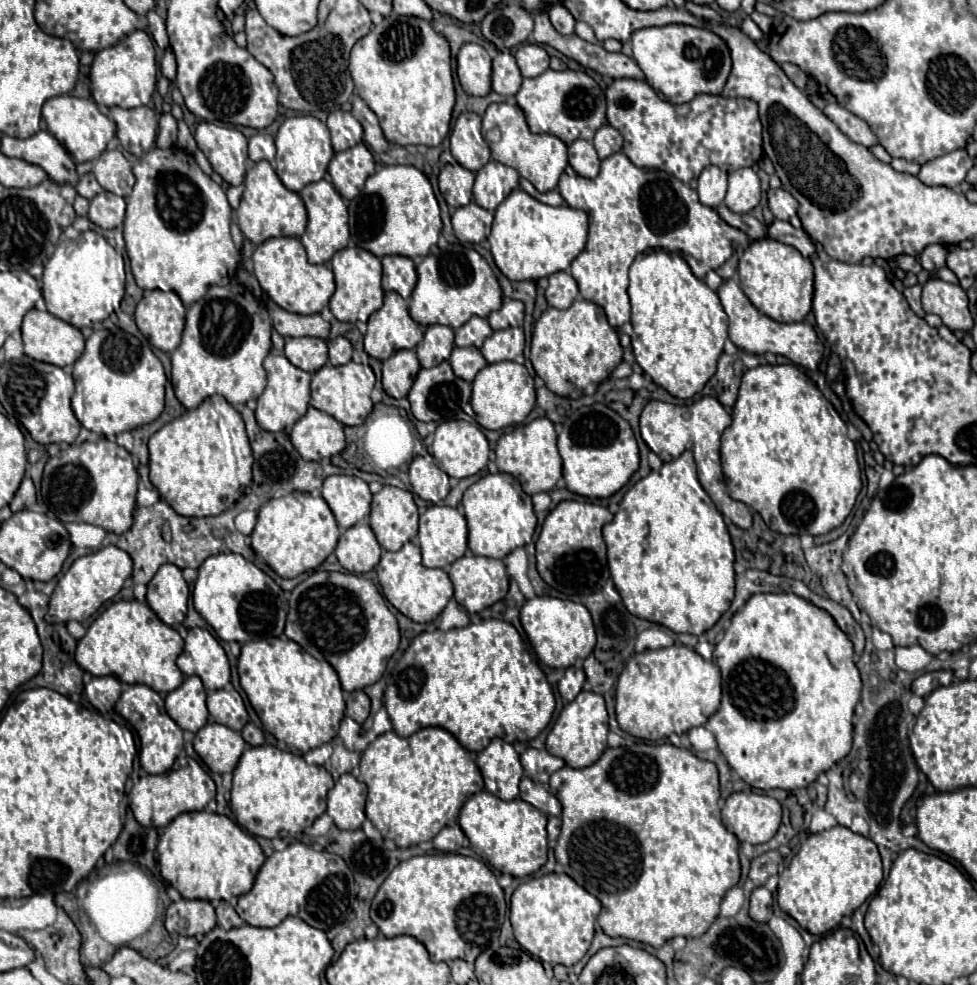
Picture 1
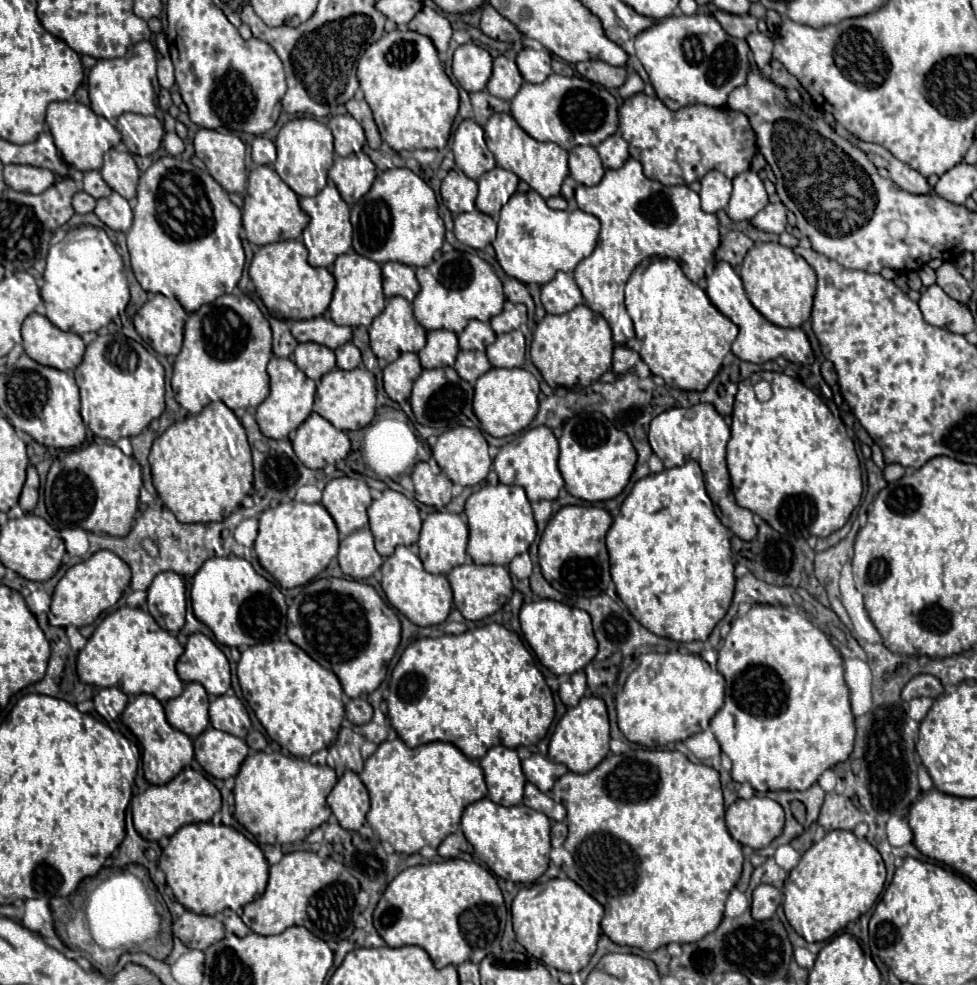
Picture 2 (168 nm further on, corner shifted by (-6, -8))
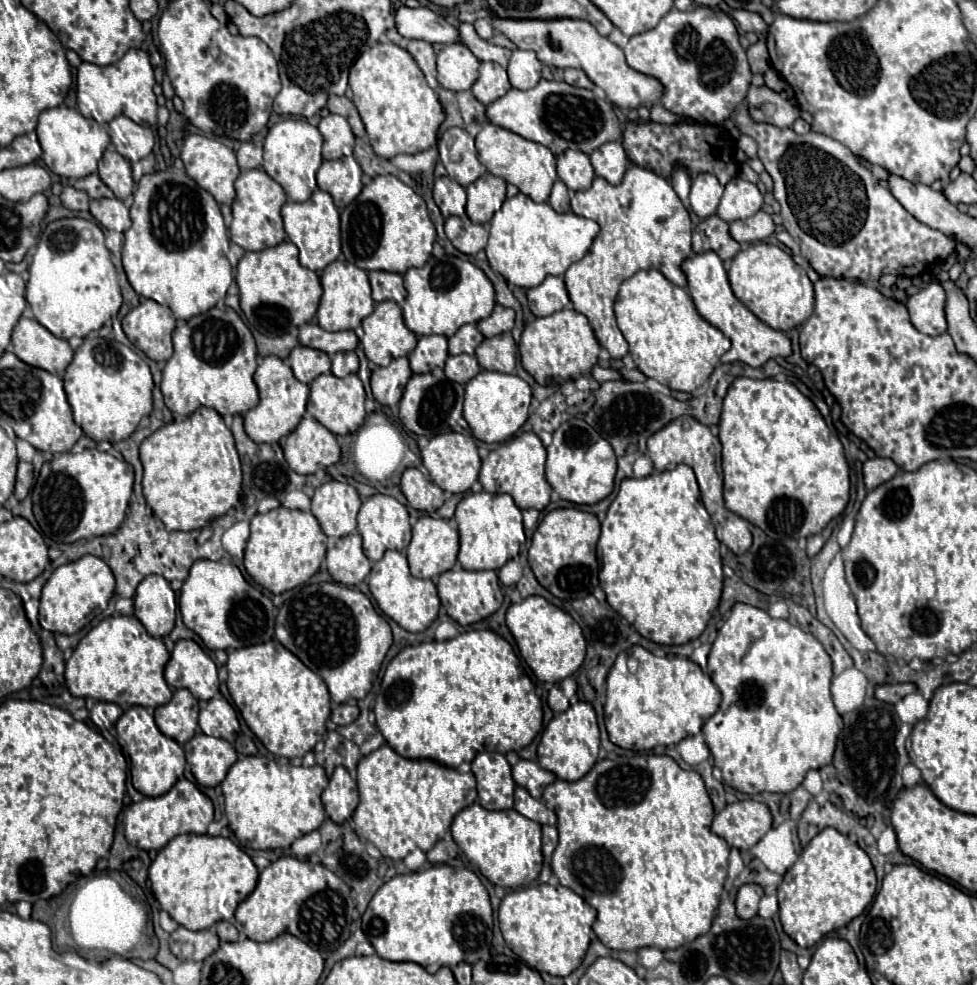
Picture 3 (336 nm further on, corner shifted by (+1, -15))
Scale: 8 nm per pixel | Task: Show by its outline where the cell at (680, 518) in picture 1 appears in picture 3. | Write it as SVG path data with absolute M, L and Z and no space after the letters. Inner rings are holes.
M677 465L671 471L657 471L643 479L625 479L601 523L597 559L601 565L599 581L607 595L607 603L645 639L659 645L683 645L697 639L719 605L723 591L723 565L715 527L701 503L693 469Z

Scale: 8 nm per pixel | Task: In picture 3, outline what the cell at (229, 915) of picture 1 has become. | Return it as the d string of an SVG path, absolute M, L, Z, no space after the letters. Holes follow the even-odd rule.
M219 921L217 923L217 935L219 935L221 941L237 941L237 937L239 937L237 929L227 921Z

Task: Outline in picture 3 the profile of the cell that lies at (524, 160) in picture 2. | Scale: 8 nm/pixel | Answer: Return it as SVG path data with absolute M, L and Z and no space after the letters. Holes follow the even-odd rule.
M493 123L483 125L483 129L475 137L475 145L479 151L479 161L489 169L489 173L505 179L507 183L513 183L523 195L529 195L537 203L549 201L551 187L557 179L557 171L555 171L557 159L547 147L527 141L521 135L511 133Z

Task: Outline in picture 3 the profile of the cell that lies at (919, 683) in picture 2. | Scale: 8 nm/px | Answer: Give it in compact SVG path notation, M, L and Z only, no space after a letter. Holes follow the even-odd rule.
M901 683L901 685L881 685L875 689L875 697L885 701L885 703L899 703L905 695L909 693L915 693L917 691L917 685L913 683Z

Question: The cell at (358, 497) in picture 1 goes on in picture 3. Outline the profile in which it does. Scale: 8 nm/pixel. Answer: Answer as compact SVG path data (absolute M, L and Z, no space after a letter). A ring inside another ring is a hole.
M327 481L315 489L311 499L311 511L317 517L325 535L341 537L349 535L357 527L357 513L361 499L355 487L341 481Z

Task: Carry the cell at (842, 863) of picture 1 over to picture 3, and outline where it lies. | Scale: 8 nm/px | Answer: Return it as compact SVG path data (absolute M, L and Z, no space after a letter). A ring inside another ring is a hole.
M827 827L809 841L779 885L777 897L781 925L785 919L785 933L799 947L815 947L823 937L861 915L863 909L873 901L875 891L877 877L867 853L837 829Z

